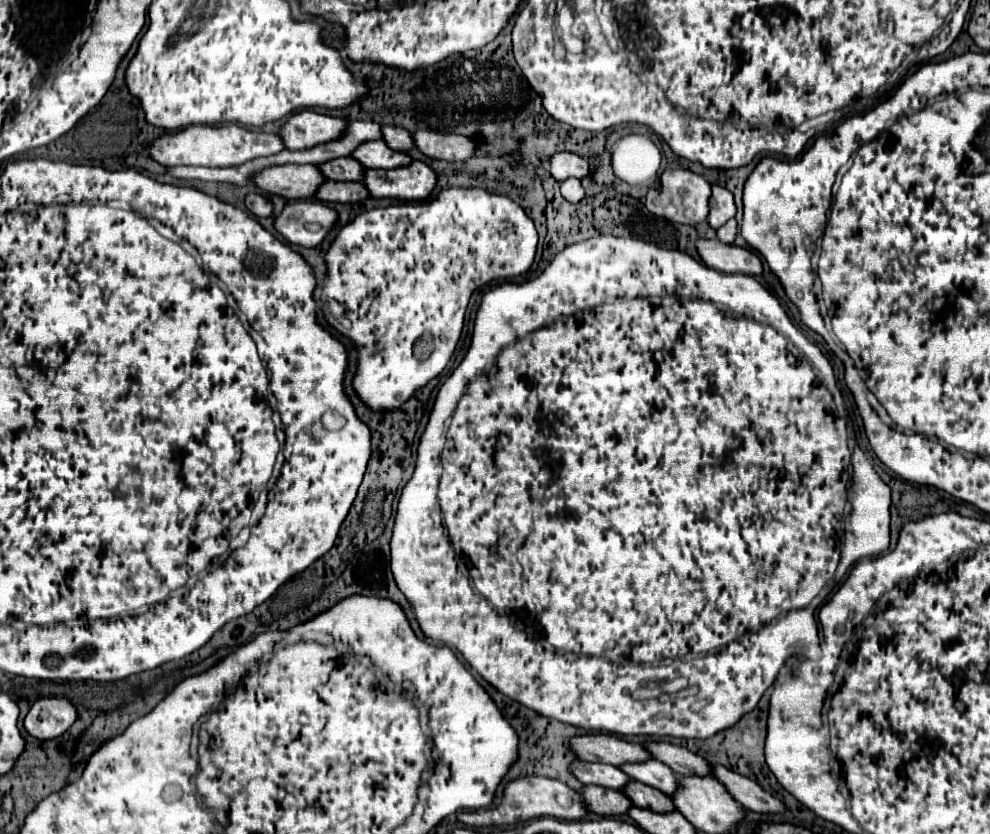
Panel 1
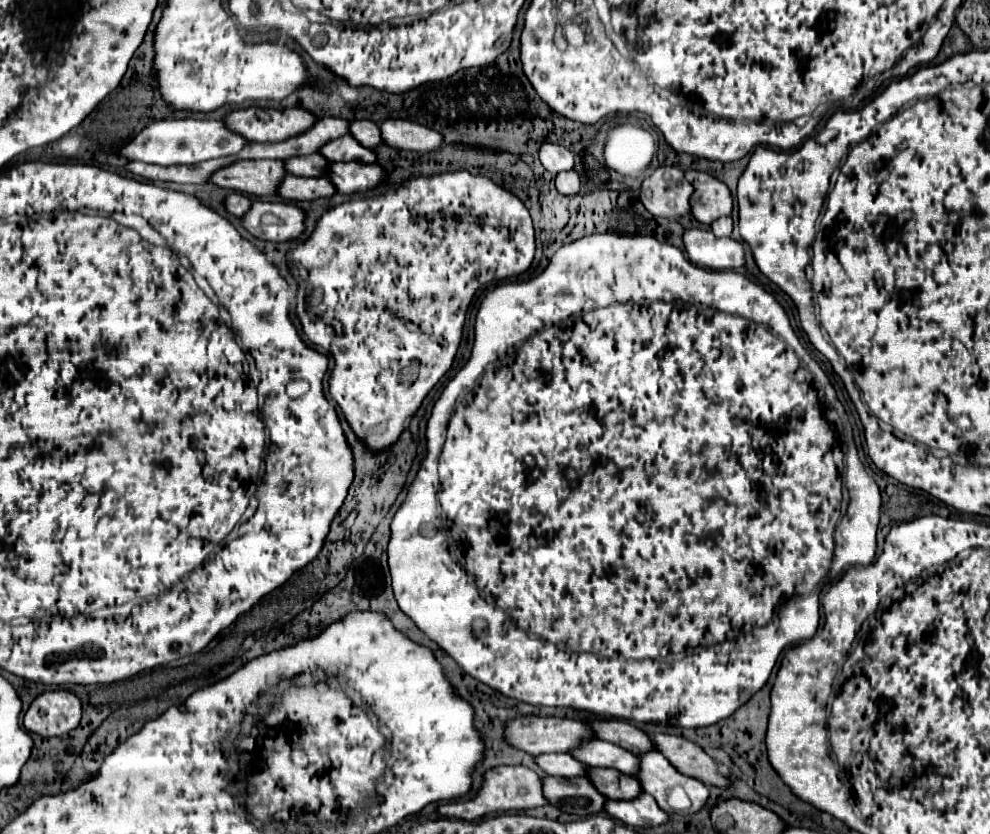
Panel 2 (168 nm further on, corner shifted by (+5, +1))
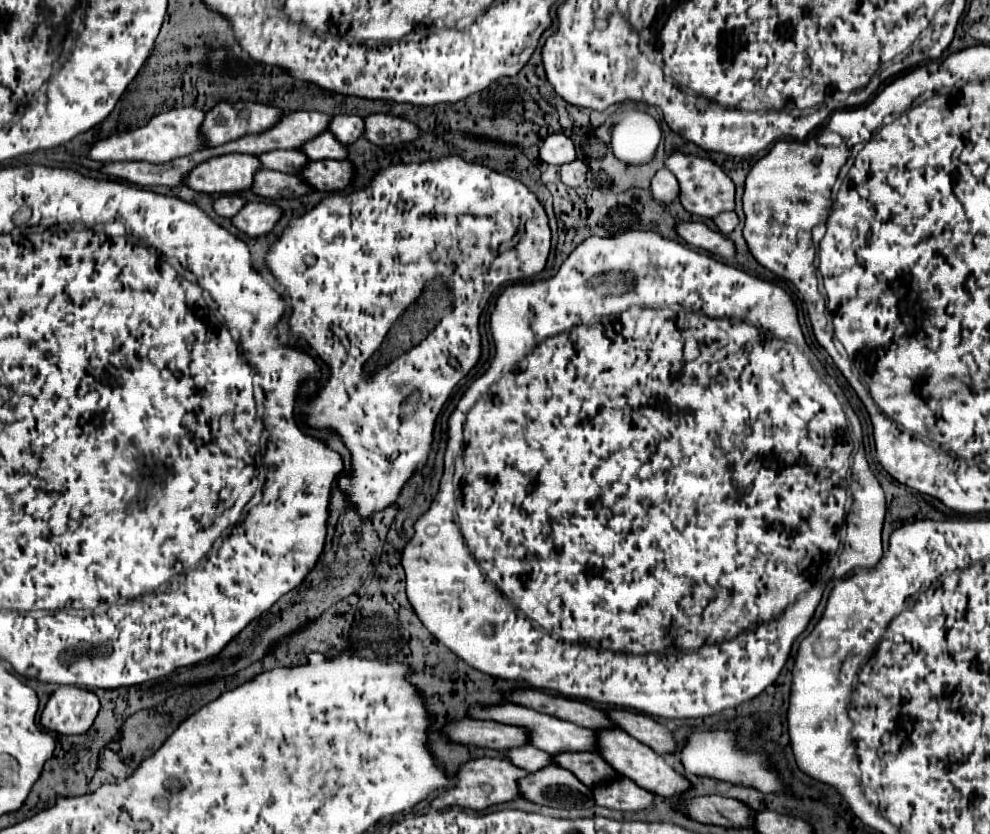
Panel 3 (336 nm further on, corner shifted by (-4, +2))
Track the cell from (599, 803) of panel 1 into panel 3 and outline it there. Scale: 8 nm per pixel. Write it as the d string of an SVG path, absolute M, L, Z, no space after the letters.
M548 766L532 772L518 784L522 796L536 804L564 810L590 810L596 806L592 788L582 784L574 774L570 774L570 770L562 770L560 766Z

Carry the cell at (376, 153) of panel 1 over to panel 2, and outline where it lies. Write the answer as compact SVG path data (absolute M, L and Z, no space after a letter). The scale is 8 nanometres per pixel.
M343 135L337 139L327 141L319 153L327 161L361 161L361 163L375 163L375 153L367 147L361 147L351 135Z

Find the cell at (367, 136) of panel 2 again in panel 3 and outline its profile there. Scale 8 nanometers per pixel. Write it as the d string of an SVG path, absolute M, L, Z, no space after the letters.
M334 116L330 124L330 132L342 144L354 144L358 138L364 136L364 120L360 116Z

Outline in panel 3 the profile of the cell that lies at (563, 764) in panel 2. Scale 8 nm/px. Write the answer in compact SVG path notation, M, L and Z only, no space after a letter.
M524 744L522 748L510 750L508 758L512 764L516 762L518 766L524 766L524 770L528 770L528 772L538 772L546 766L556 764L552 754L544 754L544 750L536 750L536 746L532 746L532 744Z

